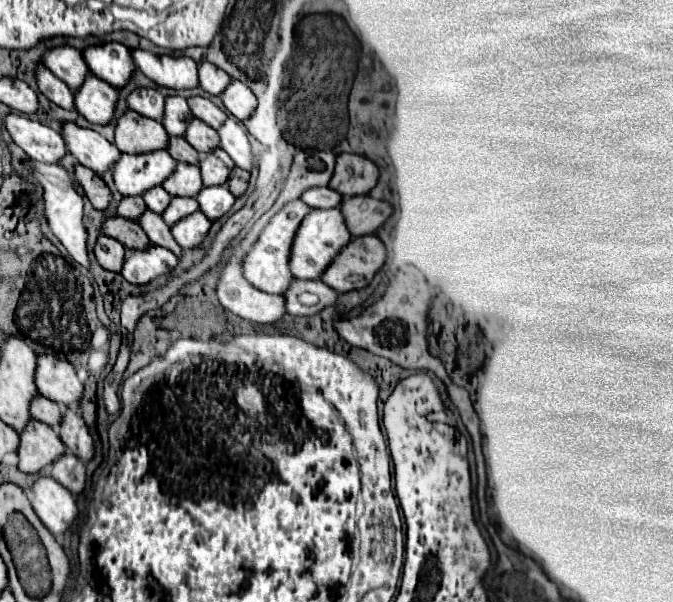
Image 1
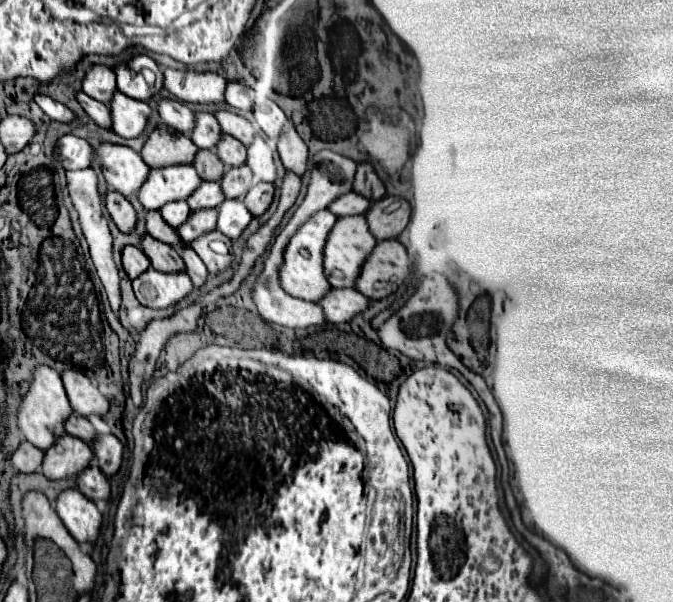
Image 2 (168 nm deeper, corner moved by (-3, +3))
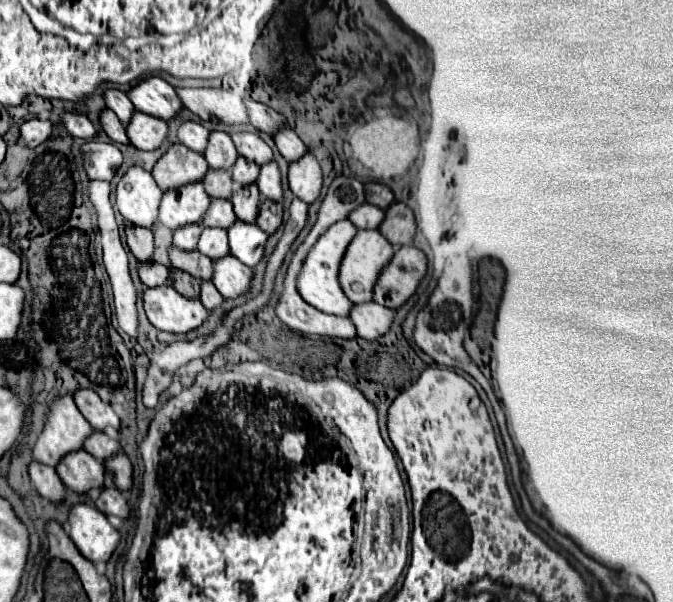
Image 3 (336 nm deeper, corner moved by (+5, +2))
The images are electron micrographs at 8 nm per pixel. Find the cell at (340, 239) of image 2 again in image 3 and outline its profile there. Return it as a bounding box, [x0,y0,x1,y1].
[341,230,395,302]

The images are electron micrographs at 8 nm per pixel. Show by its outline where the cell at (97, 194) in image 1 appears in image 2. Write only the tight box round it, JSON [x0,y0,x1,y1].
[105,191,135,233]

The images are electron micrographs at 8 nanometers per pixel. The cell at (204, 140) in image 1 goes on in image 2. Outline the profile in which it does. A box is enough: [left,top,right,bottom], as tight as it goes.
[215,133,245,167]

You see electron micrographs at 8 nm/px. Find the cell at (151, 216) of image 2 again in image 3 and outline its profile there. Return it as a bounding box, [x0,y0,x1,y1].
[171,248,211,282]

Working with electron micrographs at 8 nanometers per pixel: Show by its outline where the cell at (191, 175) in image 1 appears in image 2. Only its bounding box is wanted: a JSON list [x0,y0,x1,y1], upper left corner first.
[187,181,225,209]

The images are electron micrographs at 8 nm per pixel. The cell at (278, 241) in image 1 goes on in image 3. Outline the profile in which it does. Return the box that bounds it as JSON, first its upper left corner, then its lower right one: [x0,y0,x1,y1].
[297,220,357,316]

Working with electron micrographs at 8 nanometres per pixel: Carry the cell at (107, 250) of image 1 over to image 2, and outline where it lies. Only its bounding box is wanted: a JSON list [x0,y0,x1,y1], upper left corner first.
[121,247,151,279]

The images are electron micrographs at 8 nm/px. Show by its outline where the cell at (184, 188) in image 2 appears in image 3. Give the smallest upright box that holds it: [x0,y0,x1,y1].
[159,184,211,230]

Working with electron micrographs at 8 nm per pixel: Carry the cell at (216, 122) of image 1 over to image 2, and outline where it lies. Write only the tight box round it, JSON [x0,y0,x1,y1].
[213,109,253,143]

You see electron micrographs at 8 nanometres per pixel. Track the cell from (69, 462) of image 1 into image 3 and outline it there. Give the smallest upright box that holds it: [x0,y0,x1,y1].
[95,488,131,520]

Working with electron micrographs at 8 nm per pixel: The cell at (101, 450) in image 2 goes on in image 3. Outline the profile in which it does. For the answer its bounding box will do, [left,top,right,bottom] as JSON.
[105,452,133,492]

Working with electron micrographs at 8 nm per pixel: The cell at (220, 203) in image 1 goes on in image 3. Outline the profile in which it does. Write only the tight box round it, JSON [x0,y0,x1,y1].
[229,220,267,266]

